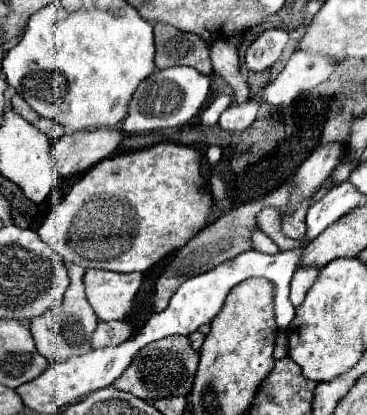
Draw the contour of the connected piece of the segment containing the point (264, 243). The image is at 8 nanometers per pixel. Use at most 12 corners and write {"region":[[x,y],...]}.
{"region":[[259,228],[253,230],[253,250],[275,254],[279,252],[267,234]]}

